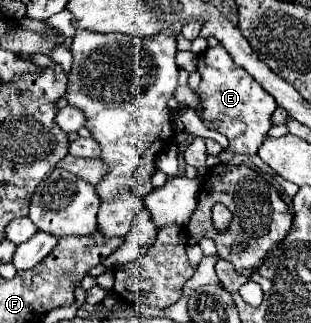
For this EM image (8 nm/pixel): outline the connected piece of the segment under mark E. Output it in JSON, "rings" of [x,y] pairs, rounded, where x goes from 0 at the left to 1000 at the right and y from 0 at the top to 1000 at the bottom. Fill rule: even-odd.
{"rings":[[[717,139],[672,146],[633,183],[633,220],[646,226],[646,257],[633,294],[646,300],[653,362],[678,381],[685,399],[717,412],[736,430],[736,455],[704,474],[704,498],[736,505],[749,480],[826,480],[839,437],[852,437],[871,393],[871,356],[891,337],[878,300],[775,207],[749,195]]]}

